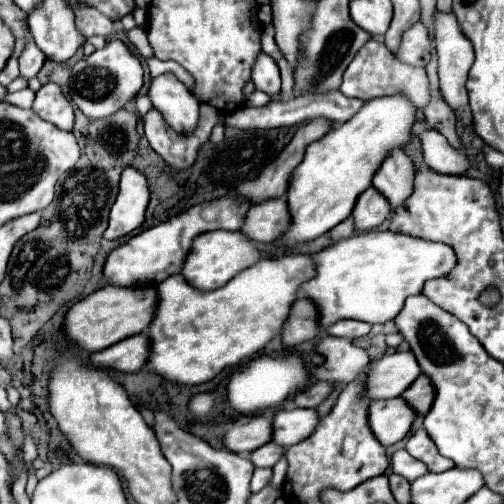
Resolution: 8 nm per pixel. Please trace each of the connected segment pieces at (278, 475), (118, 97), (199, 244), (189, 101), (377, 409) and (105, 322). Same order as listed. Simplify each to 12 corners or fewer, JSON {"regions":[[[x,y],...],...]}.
{"regions":[[[287,458],[281,460],[273,466],[271,486],[283,484],[287,474]],[[123,40],[79,60],[69,96],[89,118],[123,108],[143,86]],[[203,232],[181,276],[195,290],[221,288],[261,252],[241,232]],[[173,74],[149,98],[175,132],[197,128],[199,100]],[[401,398],[377,400],[367,424],[383,446],[409,432],[413,412]],[[105,286],[67,310],[63,334],[103,350],[149,326],[155,286]]]}

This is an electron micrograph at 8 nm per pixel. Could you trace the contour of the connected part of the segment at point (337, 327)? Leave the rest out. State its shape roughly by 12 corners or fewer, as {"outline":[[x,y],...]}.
{"outline":[[339,320],[325,328],[349,340],[367,336],[371,326],[359,320]]}

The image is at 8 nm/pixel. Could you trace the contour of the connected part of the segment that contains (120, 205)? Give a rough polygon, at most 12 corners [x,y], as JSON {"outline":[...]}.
{"outline":[[125,168],[105,240],[119,240],[145,220],[145,176]]}

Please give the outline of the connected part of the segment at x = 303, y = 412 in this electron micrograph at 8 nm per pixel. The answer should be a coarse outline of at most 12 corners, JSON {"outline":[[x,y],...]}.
{"outline":[[311,408],[279,410],[271,442],[281,448],[305,440],[319,416]]}

